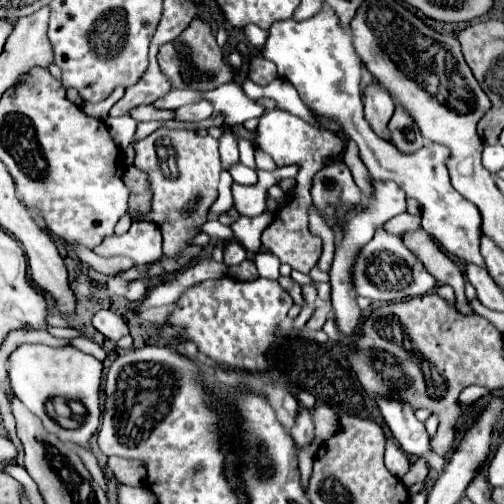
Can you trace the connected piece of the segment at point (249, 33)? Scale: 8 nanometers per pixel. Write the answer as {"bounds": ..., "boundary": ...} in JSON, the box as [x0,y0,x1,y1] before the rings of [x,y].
{"bounds":[244,24,266,48],"boundary":[[[248,24],[244,28],[244,34],[252,42],[252,46],[256,46],[256,48],[262,48],[262,44],[266,42],[266,30],[262,30],[262,28],[254,26],[254,24]]]}

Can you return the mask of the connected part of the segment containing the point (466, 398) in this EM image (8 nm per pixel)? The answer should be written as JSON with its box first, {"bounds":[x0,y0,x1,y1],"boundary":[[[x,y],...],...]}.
{"bounds":[460,386,486,402],"boundary":[[[468,386],[460,394],[460,402],[476,402],[482,396],[486,396],[486,388],[482,388],[482,386]]]}

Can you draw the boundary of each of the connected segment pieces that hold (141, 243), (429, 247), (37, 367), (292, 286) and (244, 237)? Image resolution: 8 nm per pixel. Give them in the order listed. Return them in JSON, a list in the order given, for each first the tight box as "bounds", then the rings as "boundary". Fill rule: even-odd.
[{"bounds":[94,222,164,264],"boundary":[[[132,222],[124,236],[106,238],[94,252],[100,256],[128,256],[136,264],[156,264],[164,258],[162,234],[150,222]]]},{"bounds":[402,230,472,314],"boundary":[[[408,230],[402,234],[402,242],[404,246],[408,246],[408,250],[412,254],[416,254],[422,264],[426,266],[426,270],[440,282],[440,284],[450,284],[456,292],[456,300],[458,300],[458,310],[462,314],[472,314],[472,310],[466,304],[466,296],[464,296],[464,274],[460,272],[460,268],[440,250],[440,246],[434,242],[434,238],[424,230]]]},{"bounds":[8,344,102,450],"boundary":[[[22,344],[10,354],[10,368],[8,368],[8,382],[14,390],[14,396],[32,412],[36,414],[46,430],[64,430],[64,442],[78,444],[90,450],[90,438],[100,426],[102,418],[102,404],[100,404],[100,384],[102,384],[102,362],[90,354],[80,352],[78,348],[50,348],[42,344]],[[62,396],[66,400],[78,400],[86,406],[86,422],[82,422],[76,430],[66,430],[58,426],[48,414],[44,404],[50,398]]]},{"bounds":[278,276,304,306],"boundary":[[[282,276],[278,282],[280,282],[280,286],[292,296],[292,300],[294,300],[296,304],[304,306],[304,298],[302,298],[302,288],[300,288],[300,284],[296,284],[292,278],[284,278],[284,276]]]},{"bounds":[232,210,272,254],"boundary":[[[266,210],[264,214],[256,216],[256,218],[246,218],[246,216],[240,216],[234,224],[232,224],[232,230],[234,230],[234,236],[236,240],[252,254],[260,252],[262,250],[262,242],[260,242],[260,234],[262,230],[272,222],[272,212]]]}]

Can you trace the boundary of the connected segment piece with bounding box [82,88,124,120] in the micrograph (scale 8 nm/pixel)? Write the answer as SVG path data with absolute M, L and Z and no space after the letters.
M116 88L114 94L110 94L104 102L98 102L98 104L90 104L90 102L84 102L82 108L84 108L84 114L88 116L94 116L94 118L100 118L100 120L106 120L108 118L108 112L110 108L122 98L124 94L124 88Z

